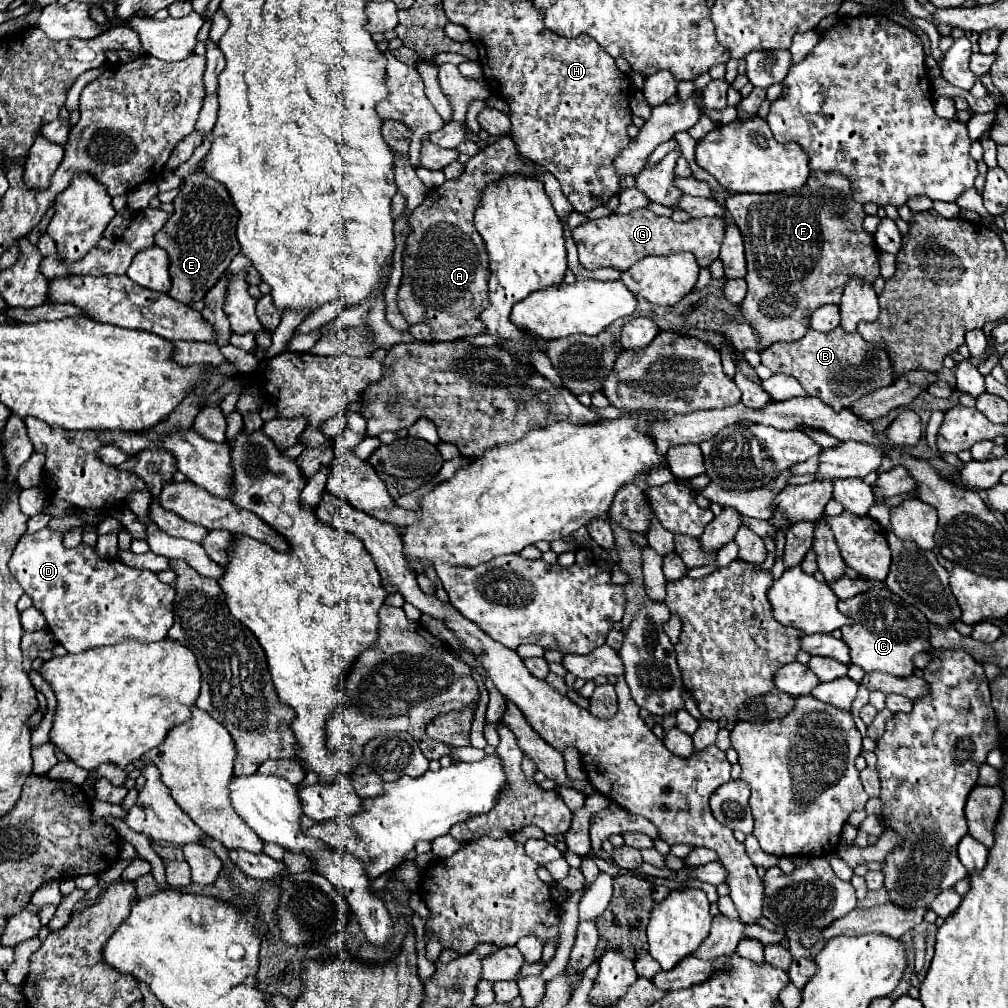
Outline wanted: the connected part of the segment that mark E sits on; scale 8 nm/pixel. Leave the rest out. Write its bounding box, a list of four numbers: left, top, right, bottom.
[155,171,239,303]

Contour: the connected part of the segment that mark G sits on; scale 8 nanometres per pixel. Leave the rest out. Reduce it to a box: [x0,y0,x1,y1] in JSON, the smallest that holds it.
[573,209,725,273]

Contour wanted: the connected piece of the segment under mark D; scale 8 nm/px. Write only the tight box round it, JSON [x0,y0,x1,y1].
[9,529,175,653]

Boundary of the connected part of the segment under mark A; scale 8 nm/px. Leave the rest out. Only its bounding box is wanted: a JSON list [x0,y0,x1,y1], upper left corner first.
[397,137,573,341]

